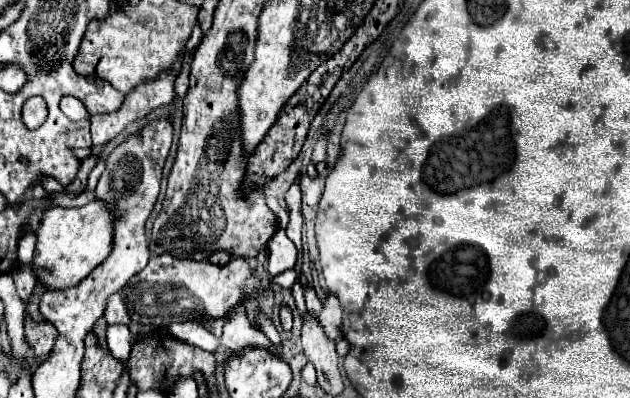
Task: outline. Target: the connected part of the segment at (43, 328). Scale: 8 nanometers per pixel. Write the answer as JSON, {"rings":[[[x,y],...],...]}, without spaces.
{"rings":[[[38,322],[38,328],[30,330],[30,336],[26,334],[30,348],[34,348],[38,354],[38,362],[42,362],[48,356],[56,336],[58,336],[58,330],[50,322]]]}

